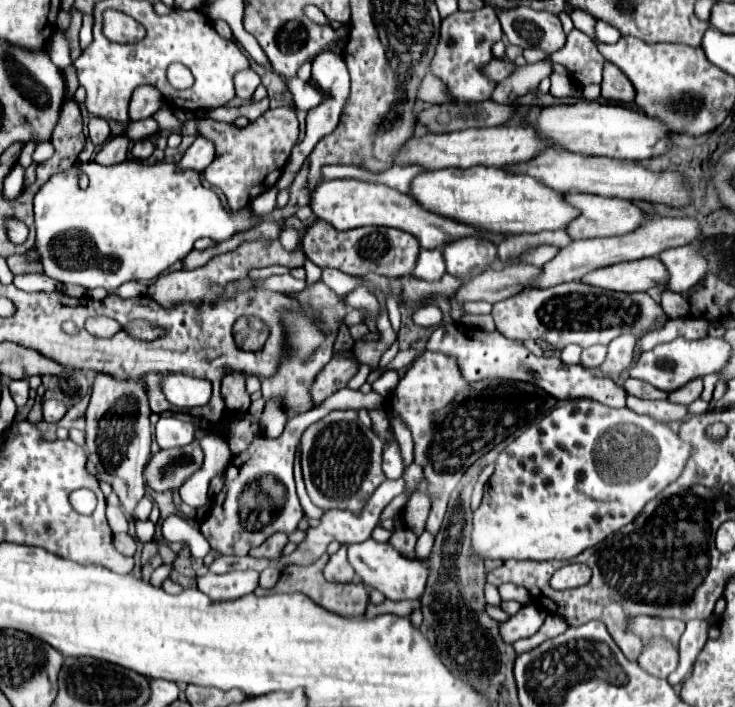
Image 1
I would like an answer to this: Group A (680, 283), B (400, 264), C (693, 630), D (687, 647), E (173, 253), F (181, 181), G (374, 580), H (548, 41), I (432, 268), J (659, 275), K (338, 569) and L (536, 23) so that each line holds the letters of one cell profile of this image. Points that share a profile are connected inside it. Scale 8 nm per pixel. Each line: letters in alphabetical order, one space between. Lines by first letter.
A
B
C D
E F
G
H L
I
J
K

